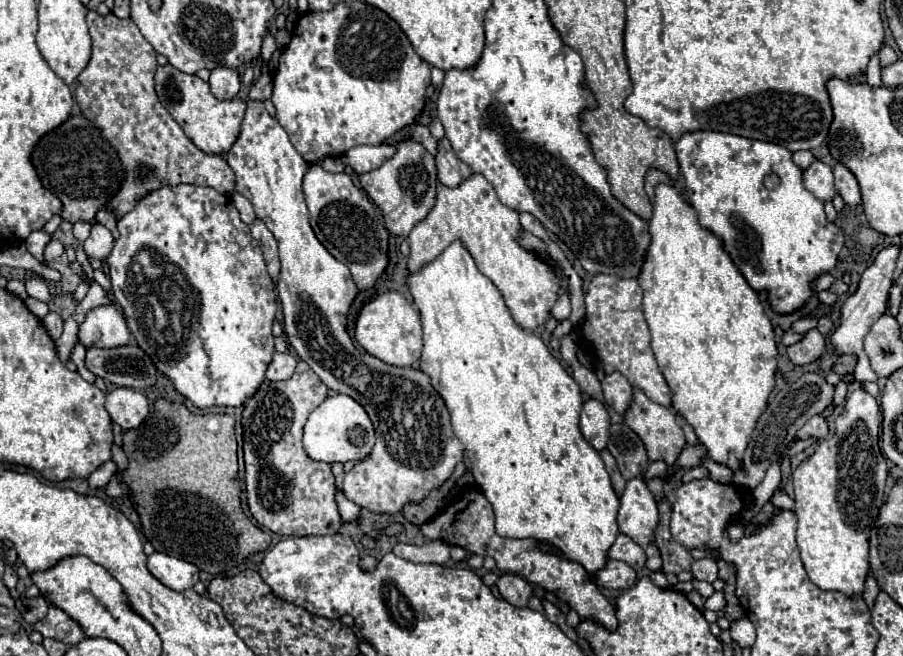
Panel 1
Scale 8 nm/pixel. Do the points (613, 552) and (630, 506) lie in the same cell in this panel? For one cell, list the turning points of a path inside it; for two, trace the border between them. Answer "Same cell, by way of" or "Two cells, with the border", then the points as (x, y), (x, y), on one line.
Two cells, with the border (619, 533), (628, 535), (628, 537), (632, 538), (632, 541), (635, 541), (638, 545), (640, 545), (642, 549), (644, 549), (647, 557), (645, 569)

